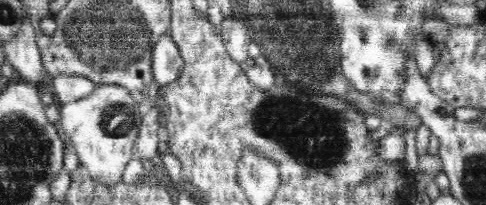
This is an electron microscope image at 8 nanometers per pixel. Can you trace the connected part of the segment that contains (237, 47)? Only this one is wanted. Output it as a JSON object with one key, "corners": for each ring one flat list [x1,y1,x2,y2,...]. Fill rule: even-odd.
{"corners":[[226,17,221,22,222,42,228,51,228,55,238,64,250,60,249,41,250,28,246,22,234,17]]}

